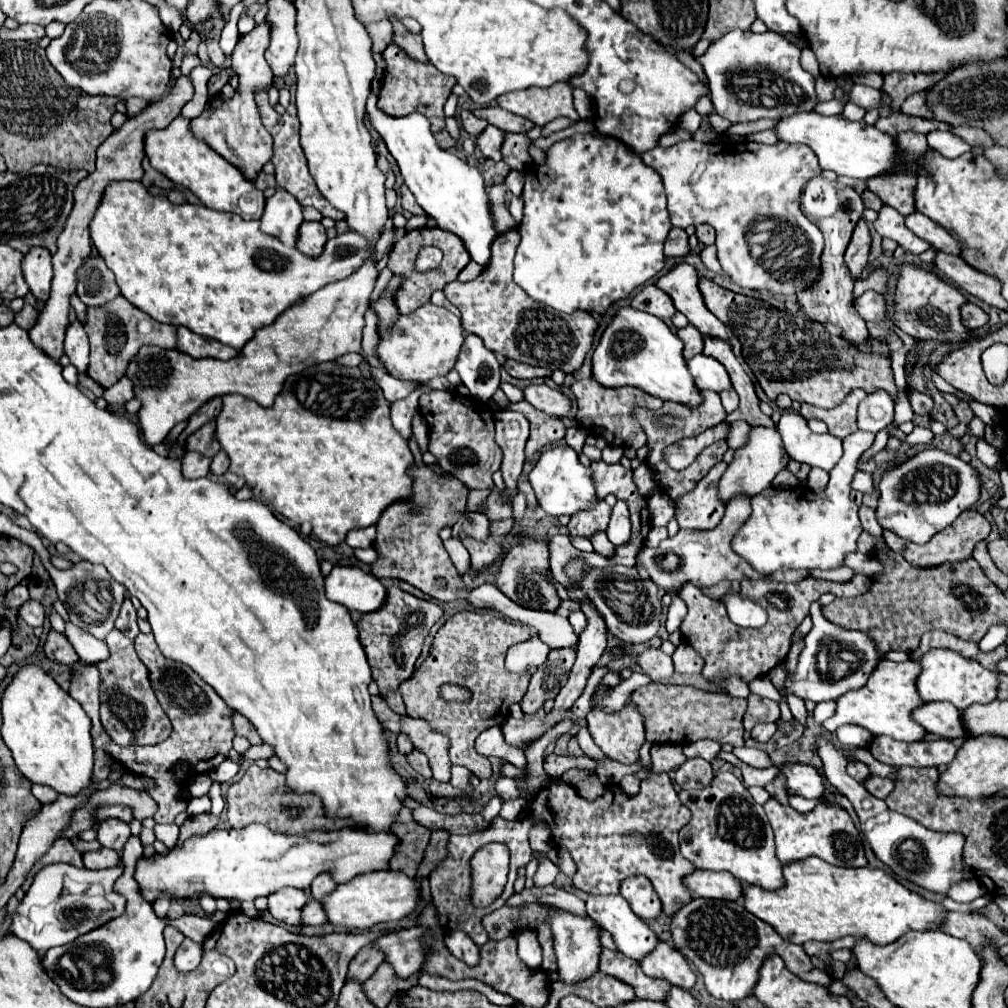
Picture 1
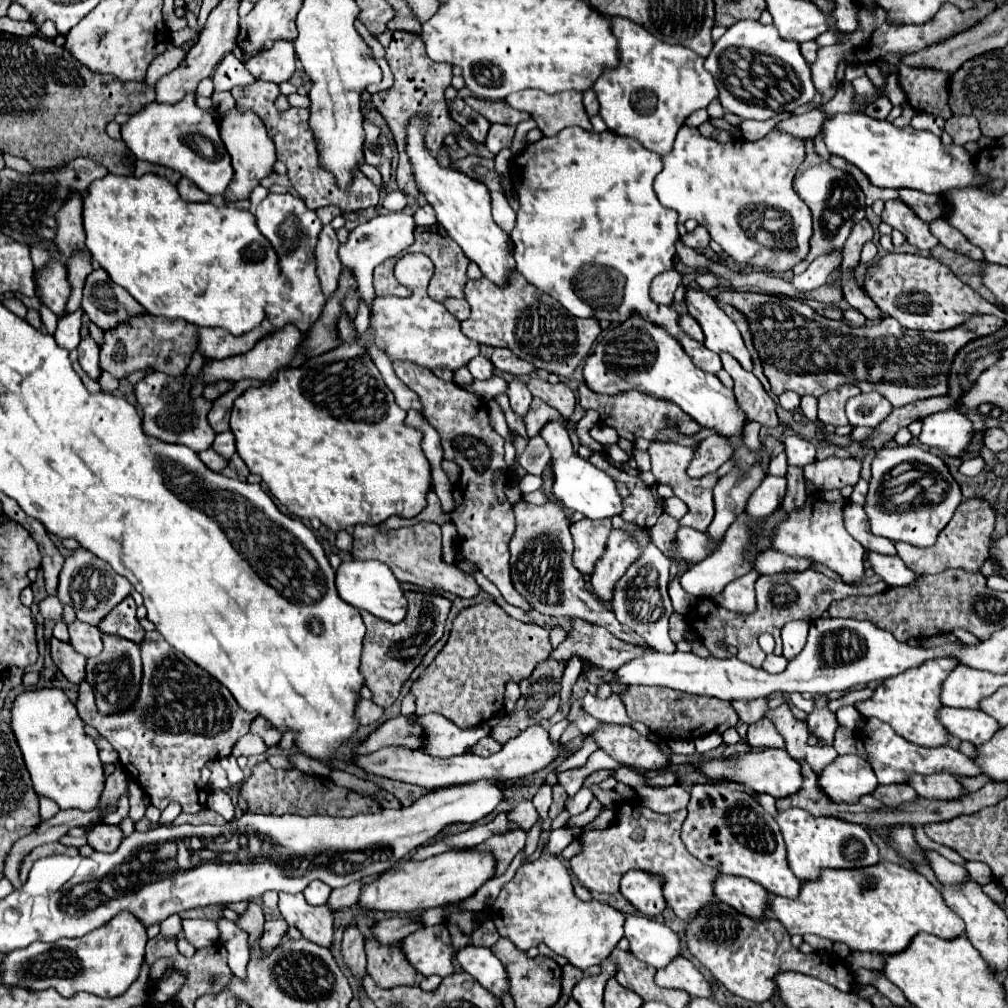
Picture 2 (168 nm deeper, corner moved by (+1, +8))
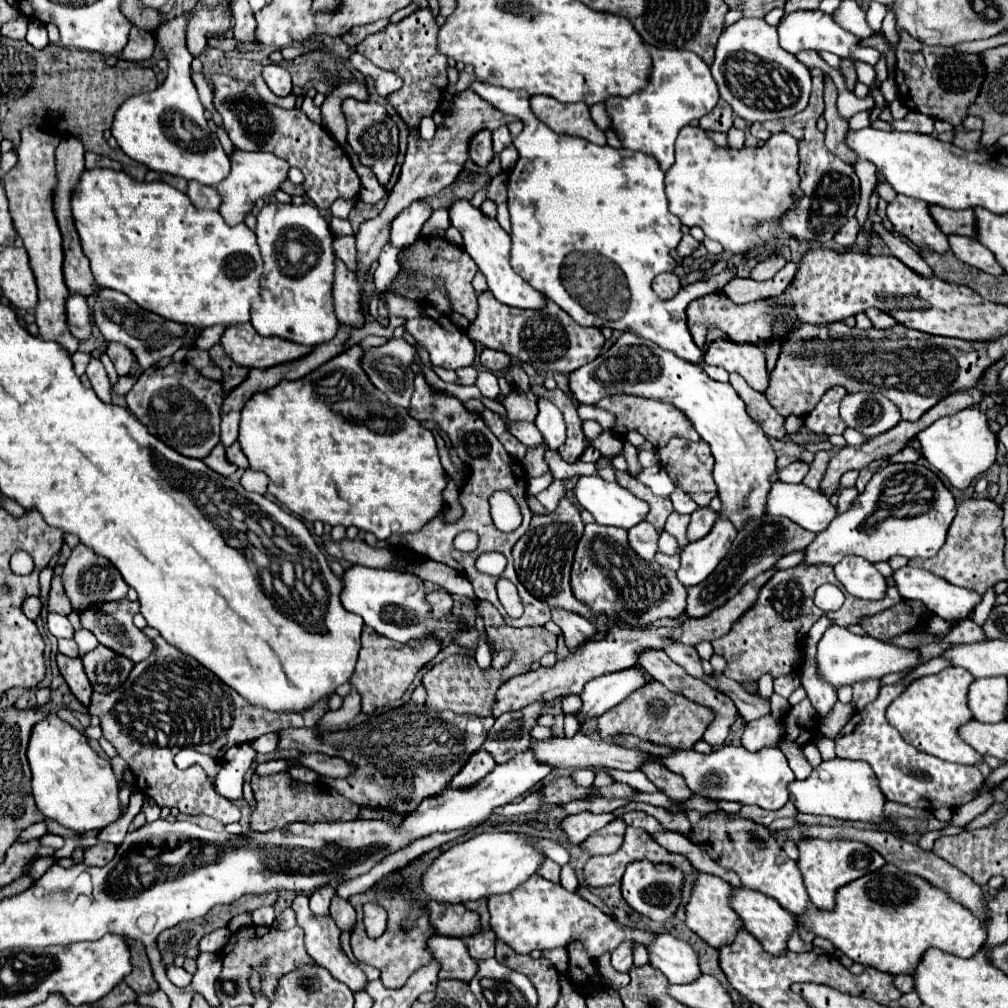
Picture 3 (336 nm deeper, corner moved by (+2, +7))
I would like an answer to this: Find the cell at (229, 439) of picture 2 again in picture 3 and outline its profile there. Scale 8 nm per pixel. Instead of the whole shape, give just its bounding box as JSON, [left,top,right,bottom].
[221,412,239,448]

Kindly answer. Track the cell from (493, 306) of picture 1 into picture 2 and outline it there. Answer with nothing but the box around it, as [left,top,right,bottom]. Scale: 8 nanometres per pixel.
[462,271,602,377]

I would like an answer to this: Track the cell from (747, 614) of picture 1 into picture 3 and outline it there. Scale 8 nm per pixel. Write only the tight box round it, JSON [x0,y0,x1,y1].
[775,550,805,570]

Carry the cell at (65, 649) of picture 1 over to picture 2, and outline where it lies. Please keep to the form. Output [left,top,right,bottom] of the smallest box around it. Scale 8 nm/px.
[50,639,86,687]

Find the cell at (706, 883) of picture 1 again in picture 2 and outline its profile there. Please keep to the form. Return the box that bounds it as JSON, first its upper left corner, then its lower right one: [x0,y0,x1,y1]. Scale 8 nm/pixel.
[716,875,770,919]

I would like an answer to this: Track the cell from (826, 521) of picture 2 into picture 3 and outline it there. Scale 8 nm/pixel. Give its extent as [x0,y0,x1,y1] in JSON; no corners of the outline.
[835,556,885,600]

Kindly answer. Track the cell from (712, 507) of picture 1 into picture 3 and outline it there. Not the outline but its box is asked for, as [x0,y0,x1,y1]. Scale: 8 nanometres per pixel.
[687,506,717,542]

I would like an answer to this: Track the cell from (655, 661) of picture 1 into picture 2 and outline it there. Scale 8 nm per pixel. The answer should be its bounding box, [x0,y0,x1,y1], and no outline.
[550,619,652,671]

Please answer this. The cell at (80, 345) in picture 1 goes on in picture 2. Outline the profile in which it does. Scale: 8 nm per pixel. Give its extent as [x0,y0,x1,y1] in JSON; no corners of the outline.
[78,337,100,381]

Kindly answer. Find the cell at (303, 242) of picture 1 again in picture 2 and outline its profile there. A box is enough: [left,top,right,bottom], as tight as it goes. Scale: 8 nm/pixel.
[316,225,342,297]

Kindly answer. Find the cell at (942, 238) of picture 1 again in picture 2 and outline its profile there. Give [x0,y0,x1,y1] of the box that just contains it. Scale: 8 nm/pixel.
[930,219,984,259]

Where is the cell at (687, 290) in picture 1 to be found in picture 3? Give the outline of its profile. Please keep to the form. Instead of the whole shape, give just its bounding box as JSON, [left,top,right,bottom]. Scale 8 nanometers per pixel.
[705,338,767,392]

